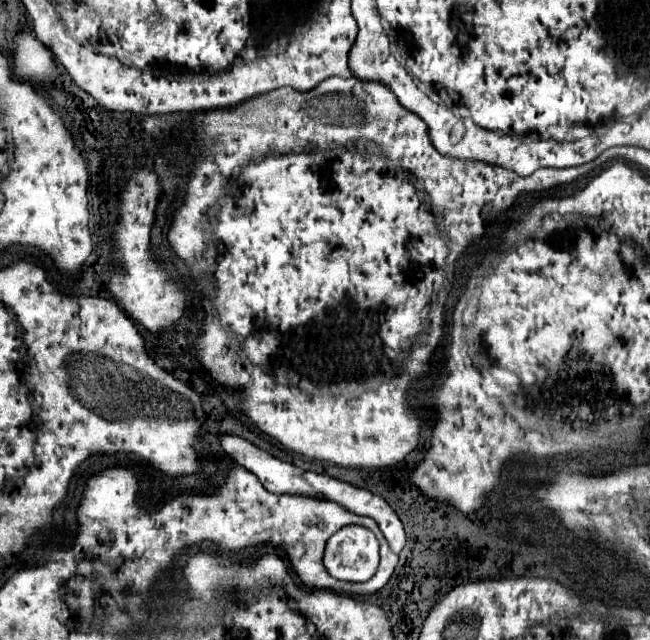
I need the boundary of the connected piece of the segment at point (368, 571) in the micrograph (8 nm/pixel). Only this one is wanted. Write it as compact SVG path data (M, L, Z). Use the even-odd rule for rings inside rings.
M345 526L327 540L323 564L333 578L365 582L379 566L379 542L367 528Z

